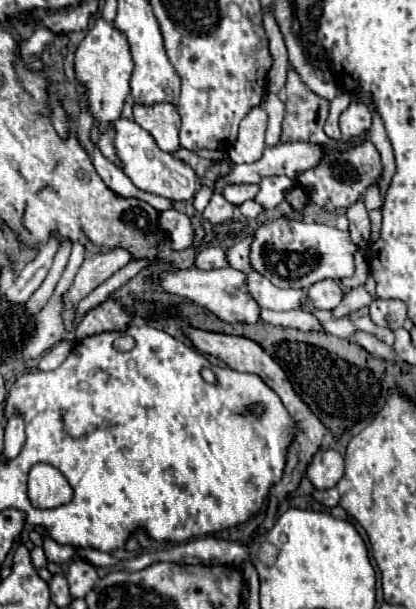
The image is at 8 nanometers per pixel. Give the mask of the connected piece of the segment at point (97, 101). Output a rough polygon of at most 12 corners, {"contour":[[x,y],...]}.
{"contour":[[99,17],[75,77],[99,121],[97,147],[119,169],[113,121],[129,95],[125,35]]}

